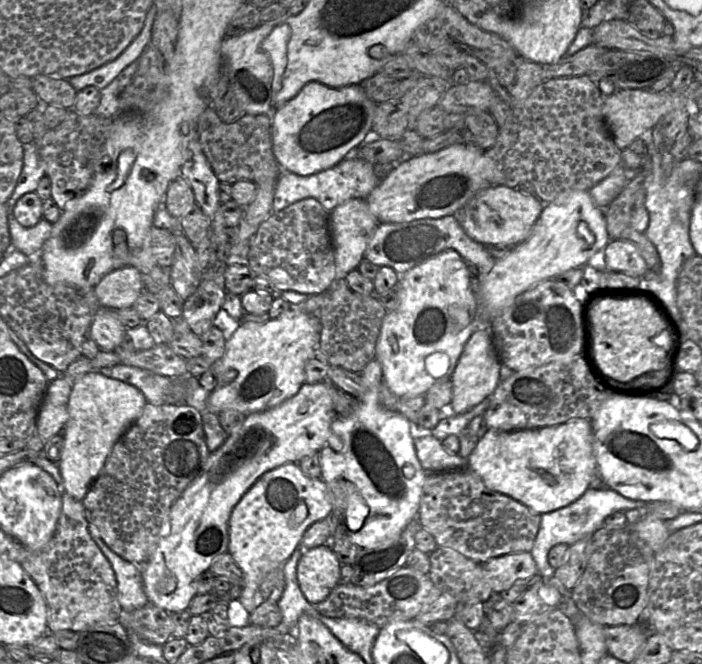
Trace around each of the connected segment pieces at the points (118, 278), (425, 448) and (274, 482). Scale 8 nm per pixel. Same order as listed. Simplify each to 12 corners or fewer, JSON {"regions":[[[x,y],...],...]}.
{"regions":[[[131,266],[107,273],[94,288],[108,309],[131,308],[144,291]],[[426,435],[414,440],[427,473],[466,468],[467,460],[449,453],[442,441]],[[264,473],[230,515],[228,553],[251,613],[260,586],[329,517],[322,478]]]}

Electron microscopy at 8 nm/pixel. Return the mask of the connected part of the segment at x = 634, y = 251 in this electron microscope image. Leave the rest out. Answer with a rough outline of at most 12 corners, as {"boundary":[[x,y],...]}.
{"boundary":[[622,240],[605,247],[606,269],[643,279],[648,268],[637,247]]}

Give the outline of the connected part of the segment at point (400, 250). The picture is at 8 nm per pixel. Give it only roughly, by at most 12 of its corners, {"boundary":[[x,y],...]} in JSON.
{"boundary":[[453,215],[380,223],[364,259],[403,275],[447,250],[477,266],[496,259]]}

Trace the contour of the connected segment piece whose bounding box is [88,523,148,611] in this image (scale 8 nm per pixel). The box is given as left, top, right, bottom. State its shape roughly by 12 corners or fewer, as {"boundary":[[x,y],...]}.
{"boundary":[[97,528],[88,532],[114,571],[122,610],[148,604],[139,566],[103,542]]}

